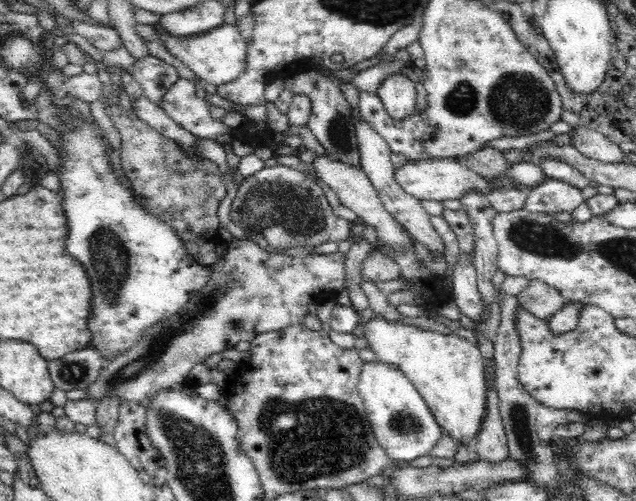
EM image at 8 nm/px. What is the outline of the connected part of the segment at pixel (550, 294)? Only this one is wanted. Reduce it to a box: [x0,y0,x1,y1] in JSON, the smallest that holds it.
[517,279,565,319]

